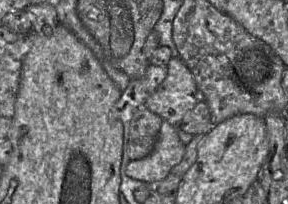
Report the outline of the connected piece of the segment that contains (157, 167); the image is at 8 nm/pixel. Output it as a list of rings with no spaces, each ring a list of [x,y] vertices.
[[[163,120],[153,151],[145,158],[131,160],[126,174],[132,179],[157,185],[181,162],[186,145],[181,141],[178,127]]]

